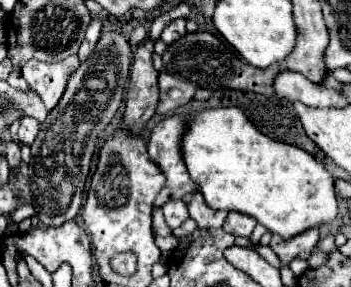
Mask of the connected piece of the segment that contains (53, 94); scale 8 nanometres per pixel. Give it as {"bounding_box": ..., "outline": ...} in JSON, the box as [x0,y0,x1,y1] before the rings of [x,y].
{"bounding_box":[23,57,79,111],"outline":[[[69,57],[67,61],[61,63],[41,63],[41,61],[27,61],[23,65],[23,77],[31,89],[37,89],[41,95],[47,111],[53,111],[59,99],[65,93],[69,77],[79,69],[79,59]]]}

